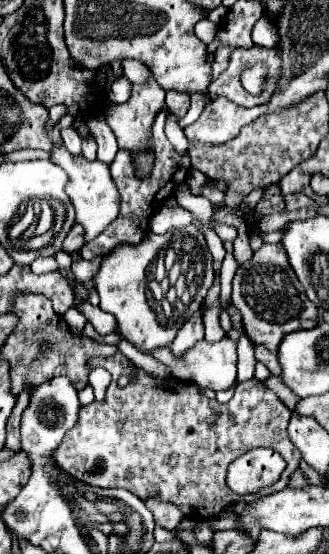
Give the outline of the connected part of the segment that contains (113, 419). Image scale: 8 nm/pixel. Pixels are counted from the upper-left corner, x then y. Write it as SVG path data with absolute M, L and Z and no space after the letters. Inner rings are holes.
M115 352L111 358L91 360L91 366L93 368L103 366L113 376L107 388L105 402L91 402L89 406L83 406L79 412L79 424L71 432L67 432L63 444L55 452L55 462L59 464L59 468L63 468L71 476L77 476L79 480L91 486L127 488L135 492L141 500L147 500L147 498L167 500L167 502L179 504L179 508L183 508L187 516L193 516L193 520L207 520L209 516L223 512L223 508L229 504L251 502L257 496L261 496L261 494L239 496L231 492L225 484L227 466L235 458L239 458L243 452L251 448L259 448L259 446L271 446L285 458L287 470L283 472L279 482L271 486L271 492L287 488L291 474L299 468L301 452L295 446L291 448L291 440L287 436L291 410L255 378L247 382L239 382L235 388L235 396L227 404L219 404L217 400L205 398L201 394L201 388L193 382L181 382L171 376L161 378L161 376L143 372L121 352ZM123 374L133 376L133 380L125 388L119 388L117 378Z

